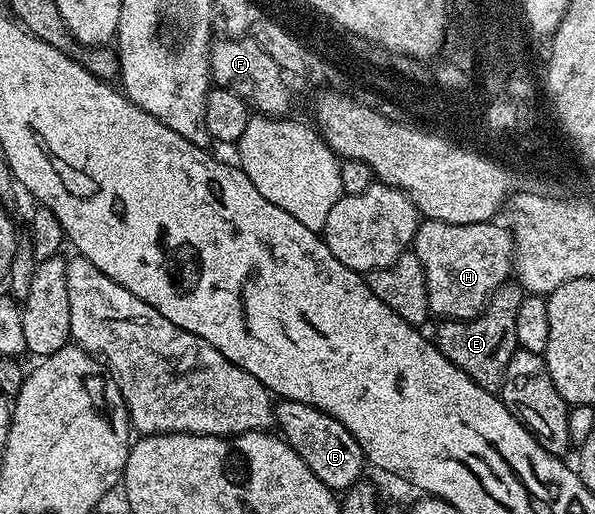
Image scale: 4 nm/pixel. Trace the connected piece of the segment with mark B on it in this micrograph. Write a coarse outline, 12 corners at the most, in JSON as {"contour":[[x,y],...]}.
{"contour":[[281,399],[275,423],[307,469],[344,493],[367,468],[335,417]]}

